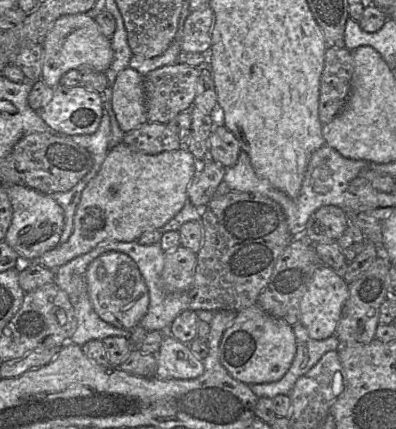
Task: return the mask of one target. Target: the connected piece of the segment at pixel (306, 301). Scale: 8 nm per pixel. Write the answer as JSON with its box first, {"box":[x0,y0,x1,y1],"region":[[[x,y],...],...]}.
{"box":[299,265,349,340],"region":[[[320,265],[313,273],[300,302],[299,322],[305,327],[310,338],[323,340],[335,335],[342,310],[349,297],[349,284],[333,268]]]}

